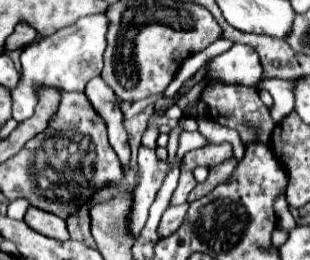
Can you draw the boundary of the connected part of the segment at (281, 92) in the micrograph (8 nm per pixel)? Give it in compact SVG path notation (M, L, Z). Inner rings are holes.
M264 79L256 87L266 89L273 97L273 107L269 107L269 115L275 123L279 123L289 111L293 111L293 81L285 79Z

